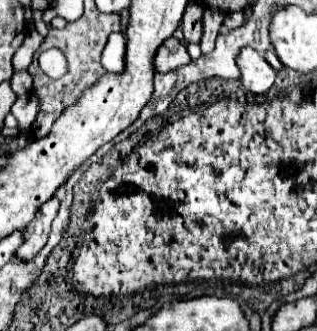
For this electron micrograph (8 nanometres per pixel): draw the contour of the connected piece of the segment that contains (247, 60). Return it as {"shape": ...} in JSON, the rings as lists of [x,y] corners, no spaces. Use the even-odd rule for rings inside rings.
{"shape":[[[241,49],[237,57],[237,65],[241,69],[241,83],[251,93],[265,93],[275,83],[277,71],[267,63],[267,59],[255,49]]]}

